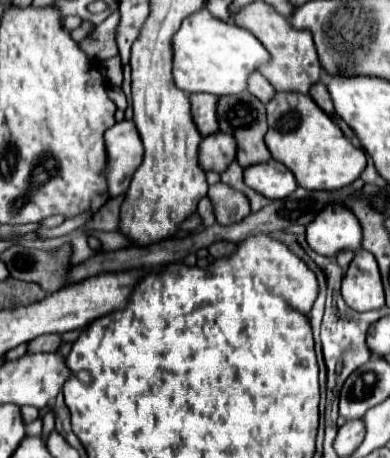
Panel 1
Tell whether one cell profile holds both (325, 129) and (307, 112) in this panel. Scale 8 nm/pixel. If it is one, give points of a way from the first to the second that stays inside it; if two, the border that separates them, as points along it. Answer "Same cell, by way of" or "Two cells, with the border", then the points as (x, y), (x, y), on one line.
Same cell, by way of (323, 133)

